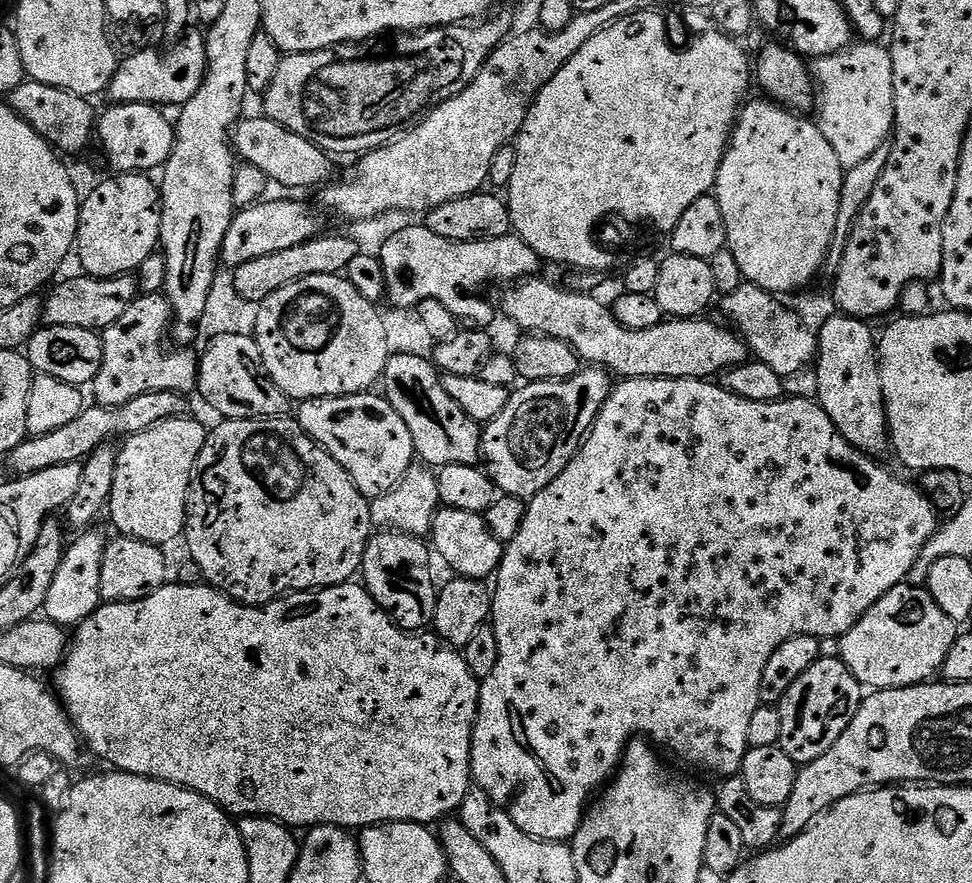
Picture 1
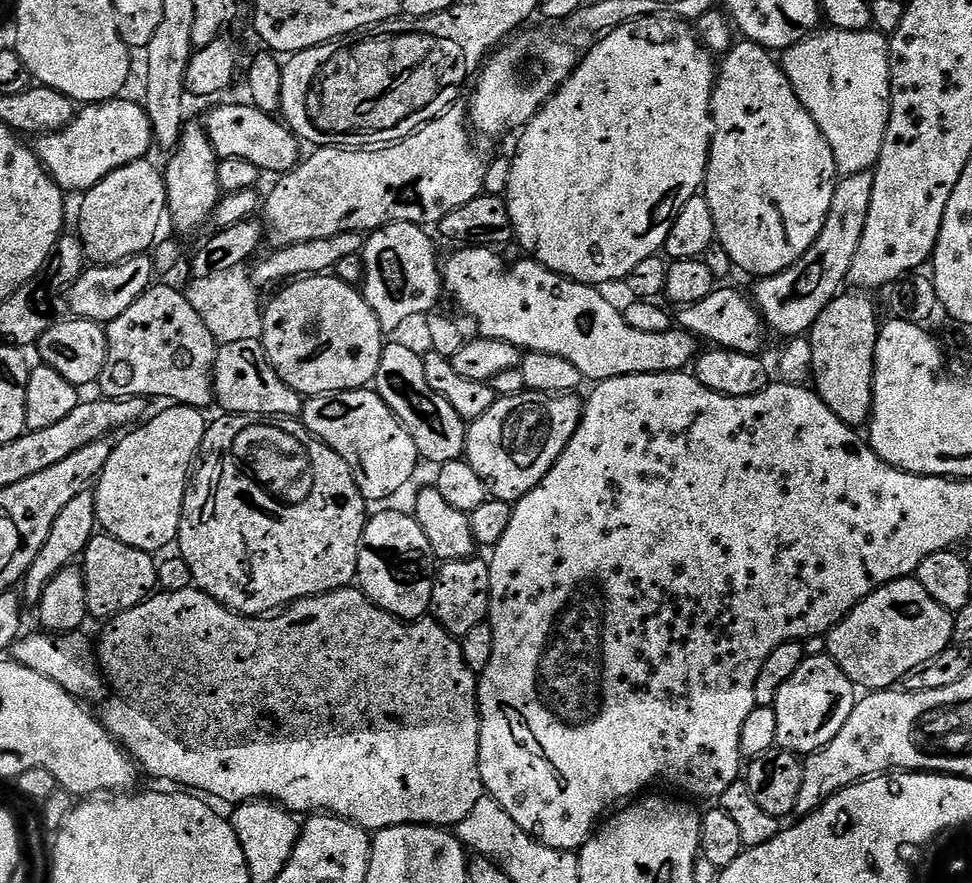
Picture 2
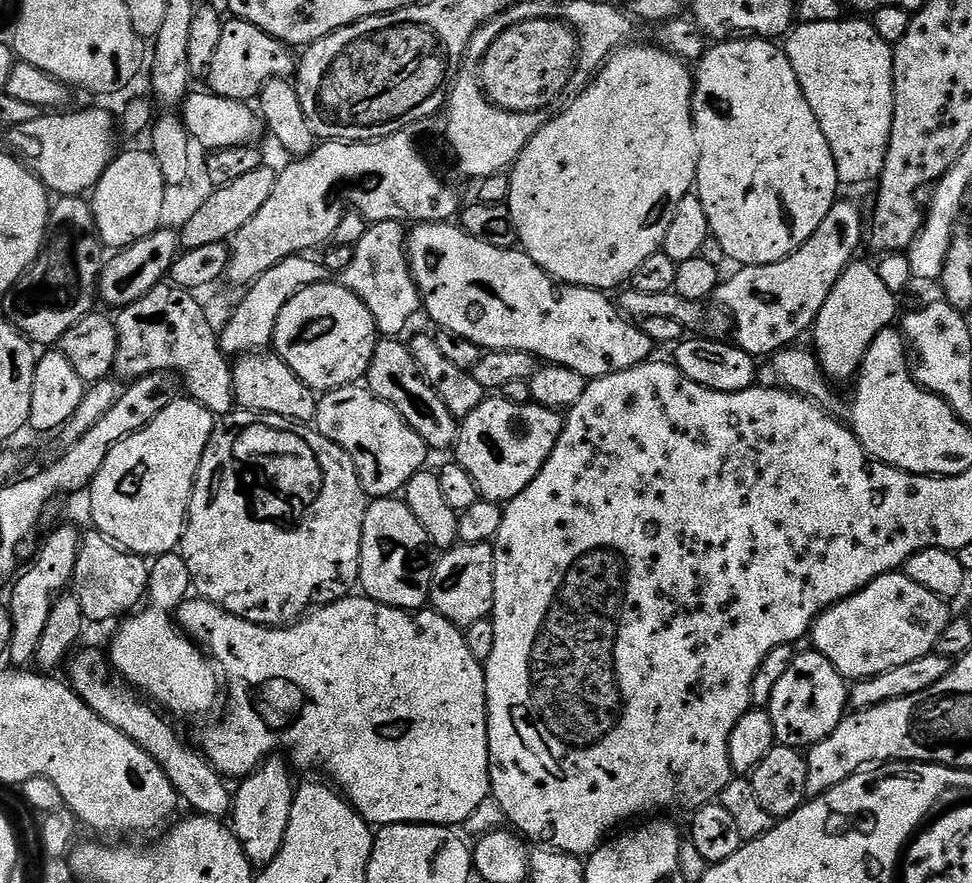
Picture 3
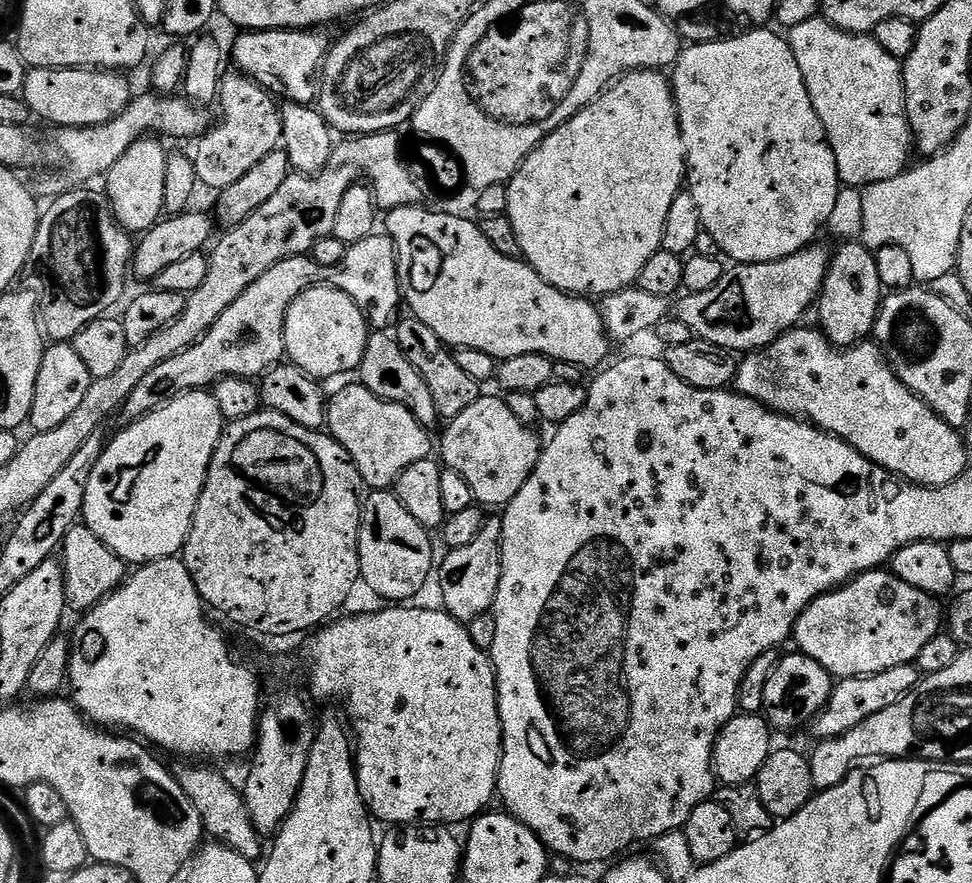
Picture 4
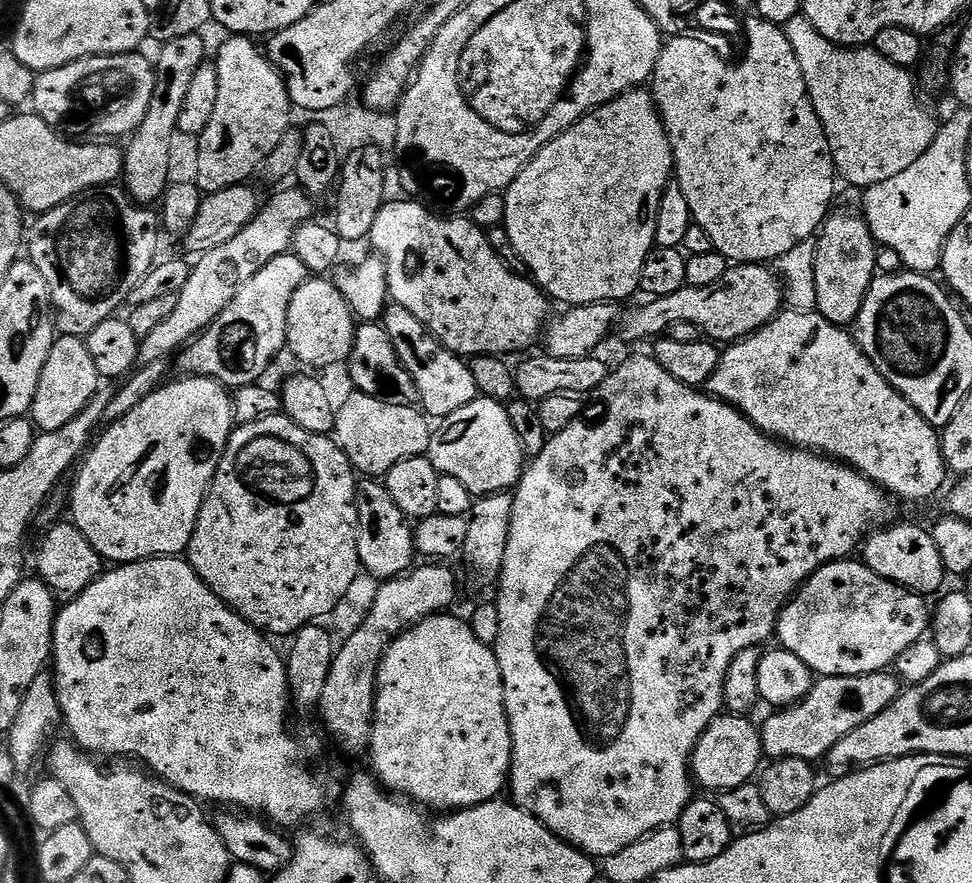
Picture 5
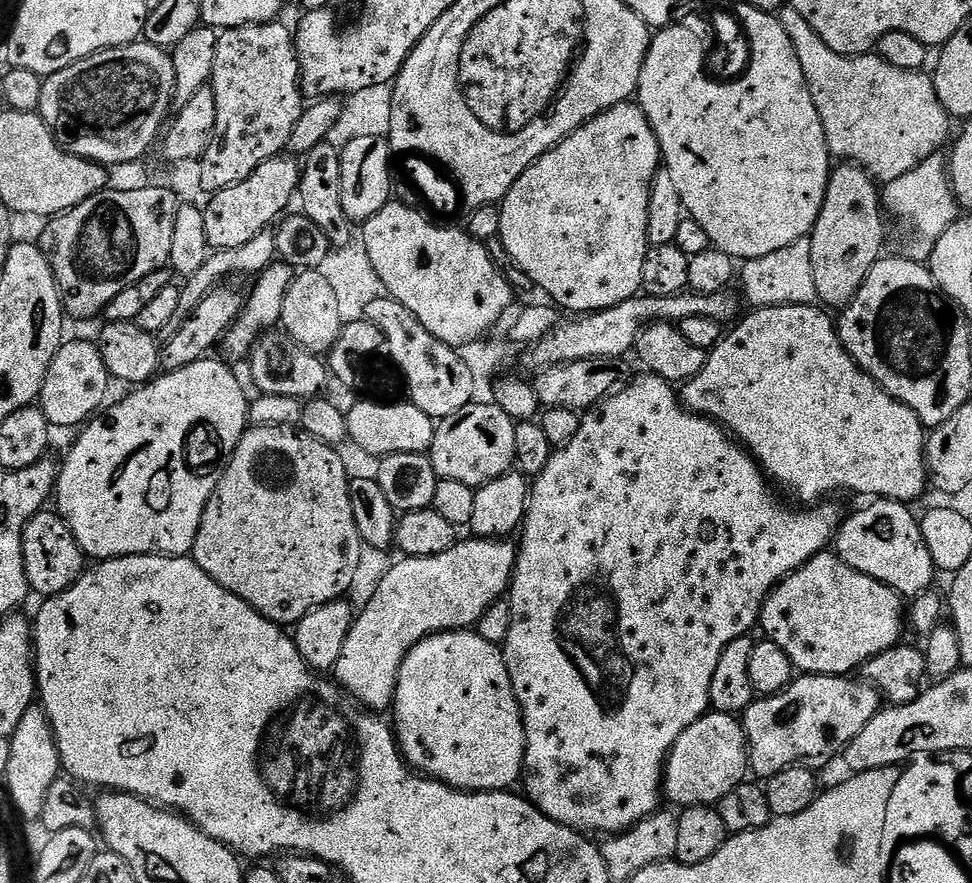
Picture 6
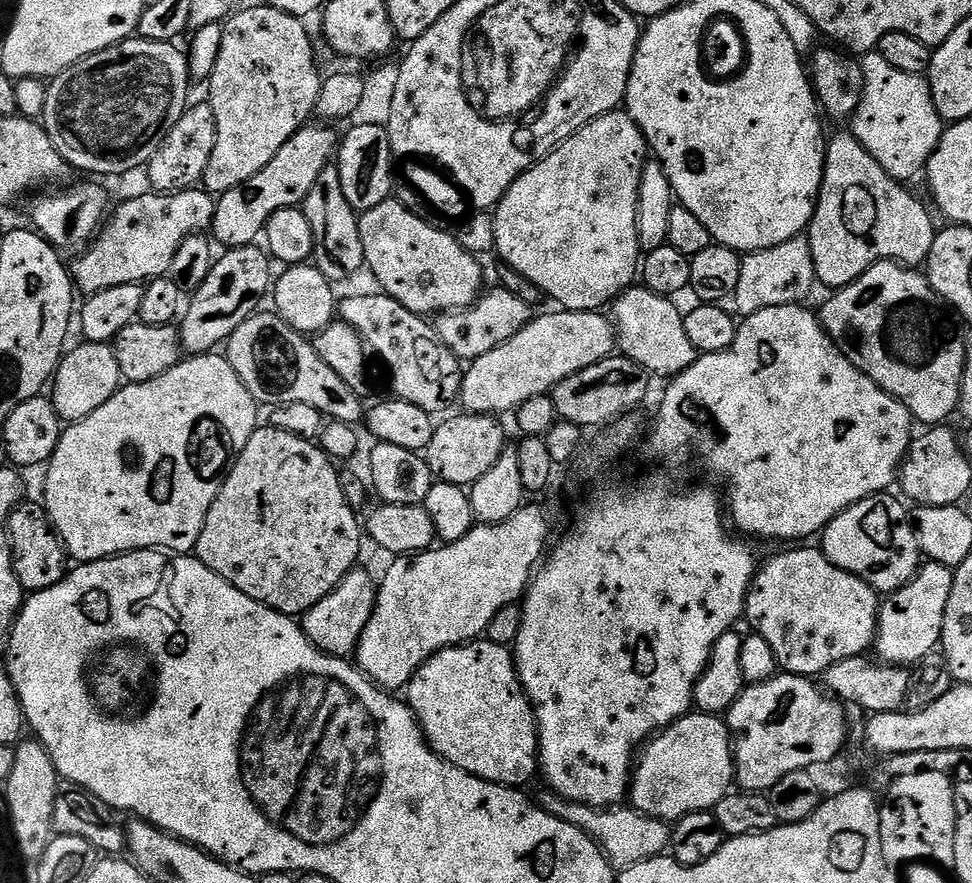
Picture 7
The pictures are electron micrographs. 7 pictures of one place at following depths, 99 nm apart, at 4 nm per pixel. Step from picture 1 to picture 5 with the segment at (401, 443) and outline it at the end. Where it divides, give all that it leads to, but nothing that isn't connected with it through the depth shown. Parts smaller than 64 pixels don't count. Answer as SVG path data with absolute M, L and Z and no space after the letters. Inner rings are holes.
M353 391L353 396L348 396L344 400L344 405L336 408L336 426L334 429L334 439L340 445L340 449L346 454L353 469L364 478L383 478L387 476L388 471L398 462L406 458L423 456L430 446L430 438L434 431L429 417L425 415L419 407L413 406L408 402L396 402L400 404L391 404L380 396L367 396L362 391Z

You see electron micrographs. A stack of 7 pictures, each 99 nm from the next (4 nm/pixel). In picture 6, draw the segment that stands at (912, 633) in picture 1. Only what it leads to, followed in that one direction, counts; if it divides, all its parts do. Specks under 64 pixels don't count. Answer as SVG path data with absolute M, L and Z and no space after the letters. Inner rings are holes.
M825 550L773 588L764 599L759 627L790 658L793 669L813 676L848 676L865 662L901 643L906 628L906 604L890 586L846 566L835 551Z

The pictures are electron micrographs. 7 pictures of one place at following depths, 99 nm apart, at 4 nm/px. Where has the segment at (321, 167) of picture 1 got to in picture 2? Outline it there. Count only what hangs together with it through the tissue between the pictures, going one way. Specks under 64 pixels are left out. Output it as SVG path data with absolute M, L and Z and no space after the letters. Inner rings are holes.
M250 102L243 103L220 104L209 114L208 120L203 121L217 157L220 160L245 160L258 166L264 174L291 172L302 159L302 144L296 133L275 115L258 110Z

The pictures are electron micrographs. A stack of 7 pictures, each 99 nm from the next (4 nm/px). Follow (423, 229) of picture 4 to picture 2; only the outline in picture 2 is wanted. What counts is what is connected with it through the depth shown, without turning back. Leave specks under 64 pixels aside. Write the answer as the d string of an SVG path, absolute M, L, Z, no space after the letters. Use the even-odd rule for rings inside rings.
M464 246L461 247L459 250L456 250L456 253L453 254L449 260L445 259L442 264L442 288L445 293L448 292L452 295L452 300L454 303L457 304L458 307L461 308L462 311L465 312L466 315L469 316L470 319L476 320L476 324L480 327L478 330L480 336L485 336L486 338L490 338L491 340L505 340L506 342L510 342L515 346L515 348L519 348L524 352L545 352L546 354L558 354L558 358L566 358L566 362L571 362L576 369L582 373L584 376L585 381L588 382L599 382L602 380L609 380L610 378L622 378L623 376L633 376L634 374L658 374L659 372L682 372L685 371L695 361L698 355L698 347L696 348L696 344L698 345L697 337L693 336L691 332L685 332L683 328L679 326L673 326L670 330L666 330L662 334L646 334L646 330L634 330L634 326L630 326L626 322L626 318L624 317L623 311L618 307L615 308L614 305L611 304L610 301L607 300L606 297L603 296L601 289L599 287L590 285L590 284L579 284L577 280L566 280L563 276L557 274L557 272L551 272L546 266L542 266L539 264L537 260L533 260L531 258L523 258L524 260L520 260L517 264L507 264L506 261L503 260L502 257L499 256L499 251L493 250L491 247L488 246Z

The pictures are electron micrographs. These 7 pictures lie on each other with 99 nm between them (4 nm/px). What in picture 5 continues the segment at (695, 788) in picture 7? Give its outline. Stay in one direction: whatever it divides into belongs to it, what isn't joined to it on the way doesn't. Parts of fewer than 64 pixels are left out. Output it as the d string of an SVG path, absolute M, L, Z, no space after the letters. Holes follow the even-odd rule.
M721 714L714 722L710 722L692 751L692 779L699 787L701 784L702 787L709 788L712 794L729 792L749 783L761 771L760 760L763 761L765 755L760 741L760 728L750 721L748 716Z

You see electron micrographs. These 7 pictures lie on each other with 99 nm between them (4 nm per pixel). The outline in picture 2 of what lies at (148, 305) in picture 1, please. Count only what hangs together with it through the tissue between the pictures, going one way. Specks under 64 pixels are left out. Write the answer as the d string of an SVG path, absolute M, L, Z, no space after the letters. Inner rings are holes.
M168 282L153 283L130 310L106 325L108 353L98 388L110 400L161 396L168 400L164 402L208 410L214 404L212 371L216 365L218 341L187 295L164 283Z

